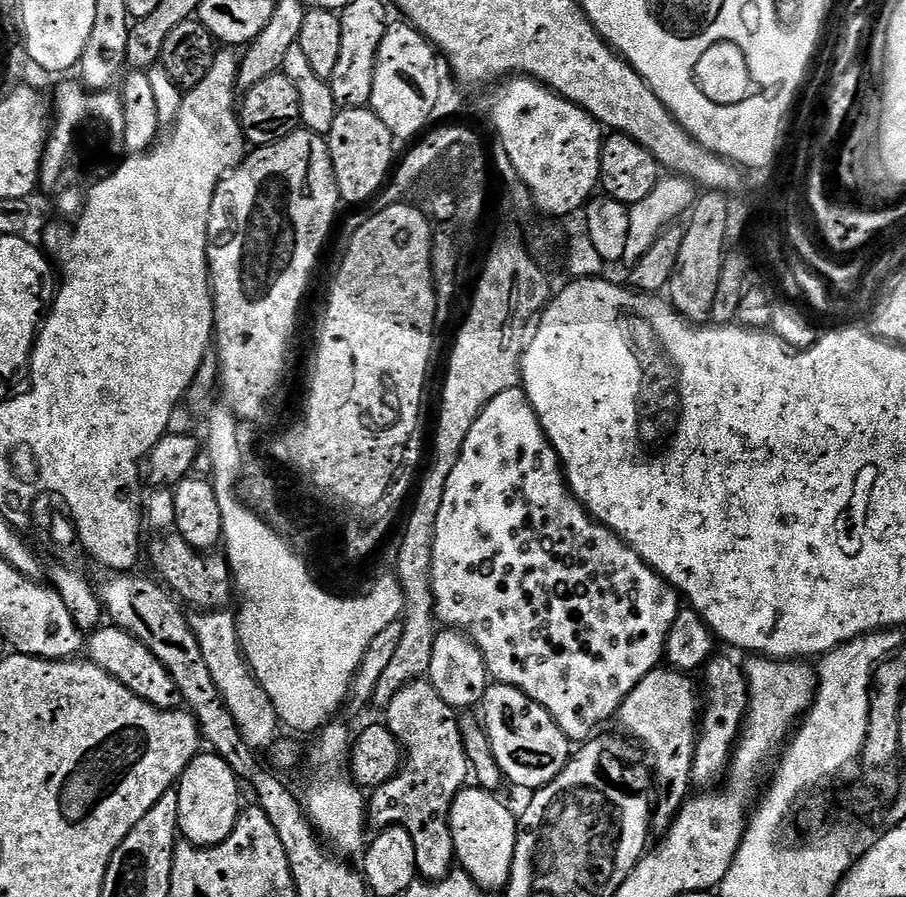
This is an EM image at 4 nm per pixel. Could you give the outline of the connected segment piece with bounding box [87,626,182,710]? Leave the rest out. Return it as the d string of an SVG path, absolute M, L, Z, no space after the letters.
M115 626L104 627L97 627L89 635L93 636L88 640L87 659L102 670L106 670L106 674L110 674L118 682L122 682L122 686L126 686L134 694L138 694L138 698L150 702L155 708L179 709L182 704L180 691L174 678L170 678L166 666L162 666L162 662L158 662L158 658L154 658L152 651L131 632Z

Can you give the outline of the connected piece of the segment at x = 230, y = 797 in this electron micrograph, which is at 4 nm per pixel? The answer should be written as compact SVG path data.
M211 750L201 751L188 763L174 791L178 794L176 826L187 843L209 848L230 838L242 811L242 784L222 757Z

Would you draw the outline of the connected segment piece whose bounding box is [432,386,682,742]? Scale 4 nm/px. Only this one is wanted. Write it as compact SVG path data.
M520 386L498 394L498 398L484 407L474 426L470 426L470 434L466 434L466 446L462 446L462 454L458 454L458 462L454 462L450 478L446 478L446 490L442 494L442 506L438 506L434 534L432 593L436 599L437 621L445 629L462 632L475 642L486 662L489 677L497 684L509 684L522 690L522 694L538 702L538 706L547 710L550 718L558 722L562 734L566 734L572 742L586 739L599 724L606 723L611 716L613 719L630 690L634 690L634 686L638 686L638 682L642 682L642 678L646 678L646 674L664 660L670 626L682 607L676 589L650 568L626 541L615 536L604 524L596 523L572 495L558 454L552 449L552 443L538 422L538 414L534 414L534 406L530 406L528 396Z

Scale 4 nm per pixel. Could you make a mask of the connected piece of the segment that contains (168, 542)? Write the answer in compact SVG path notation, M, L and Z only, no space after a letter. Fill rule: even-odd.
M160 534L156 538L157 540L152 544L152 564L157 572L155 575L185 605L193 604L191 607L196 610L220 610L227 605L224 603L228 599L233 599L232 572L228 569L228 561L223 555L205 554L201 549L193 548L190 542L175 534Z

